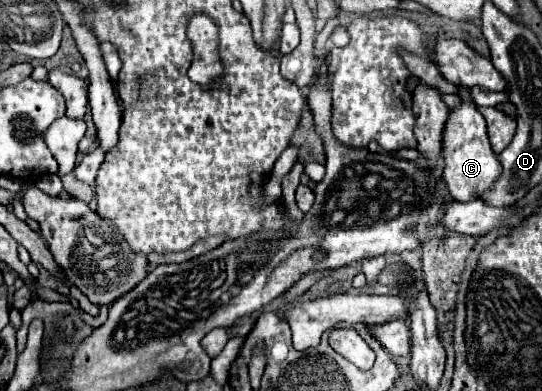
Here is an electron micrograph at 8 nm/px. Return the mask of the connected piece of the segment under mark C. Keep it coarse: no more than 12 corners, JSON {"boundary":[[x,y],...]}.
{"boundary":[[468,89],[444,127],[444,181],[480,199],[502,175]]}

